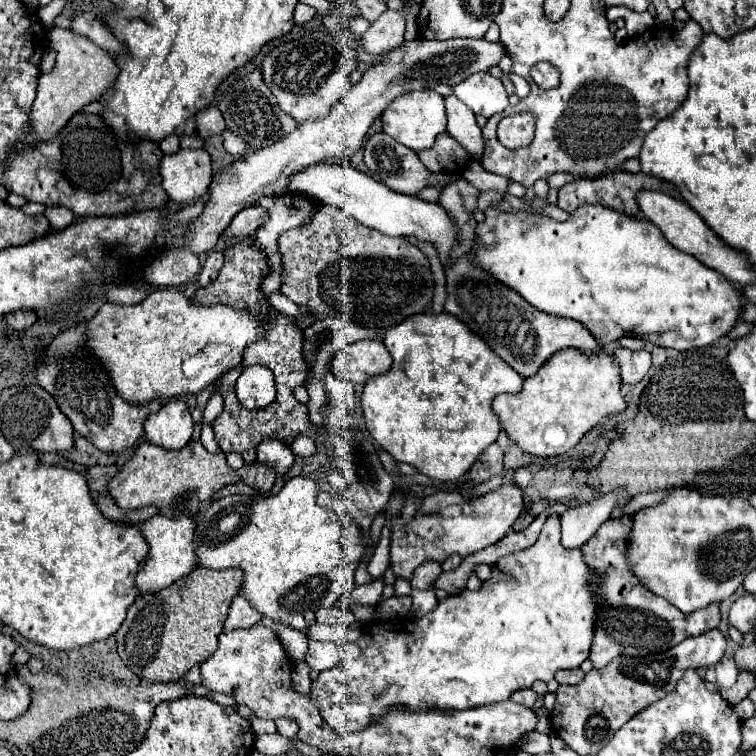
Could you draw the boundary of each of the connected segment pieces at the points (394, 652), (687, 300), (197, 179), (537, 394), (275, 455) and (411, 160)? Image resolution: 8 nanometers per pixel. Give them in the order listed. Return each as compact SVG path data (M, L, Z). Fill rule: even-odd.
M550 516L534 546L500 558L492 566L492 578L480 590L462 590L460 594L440 600L438 608L420 620L406 620L398 630L390 630L390 622L374 622L364 626L364 634L354 644L344 646L342 658L334 668L320 672L312 682L312 700L316 702L324 722L340 736L364 730L384 718L388 708L402 706L410 712L420 710L466 710L504 702L512 692L530 688L536 680L550 682L554 672L562 668L578 668L590 652L596 592L592 592L592 572L584 564L580 550L566 550L560 544L560 520Z
M584 204L576 212L572 212L566 222L556 222L556 220L552 220L548 216L526 212L526 210L504 212L504 210L498 210L498 208L488 208L488 210L484 210L484 216L486 216L486 220L476 226L476 242L478 242L476 246L478 248L474 252L474 258L476 258L474 264L478 264L478 268L482 268L482 270L488 270L488 274L492 274L498 282L504 282L514 292L518 292L528 304L532 304L540 312L562 316L562 318L572 318L572 320L582 322L590 330L590 334L598 340L598 344L602 344L602 346L608 346L608 344L612 344L612 342L616 342L616 340L620 340L624 336L636 336L640 340L650 340L656 346L674 348L674 350L702 348L702 346L710 346L718 338L726 336L730 332L730 328L734 328L734 324L738 322L738 316L740 316L740 292L736 292L736 288L720 272L704 266L694 256L674 248L664 238L660 228L656 228L652 222L648 222L644 218L626 216L626 214L618 212L618 210L612 210L612 208L602 206L602 204Z
M180 150L160 162L162 186L180 204L202 198L212 182L210 154L206 150Z
M568 348L548 360L536 376L524 380L520 394L498 394L492 402L492 410L498 416L502 430L522 452L554 458L572 450L604 416L624 412L626 400L622 398L620 388L620 370L610 354L600 348L596 356L584 356L582 352Z
M264 440L260 446L258 446L258 458L256 462L260 464L266 464L268 468L272 468L278 476L284 476L286 470L292 466L294 462L294 454L292 450L282 444L280 440Z
M378 132L374 136L370 136L364 144L364 164L368 166L370 170L370 176L376 178L378 182L384 182L388 188L400 192L400 194L416 194L420 192L422 188L426 188L428 184L434 186L434 188L442 188L458 178L462 178L460 174L432 174L428 172L428 168L424 168L424 164L420 162L418 154L410 148L406 148L404 144L398 144L396 140L392 140L388 134L384 132Z

